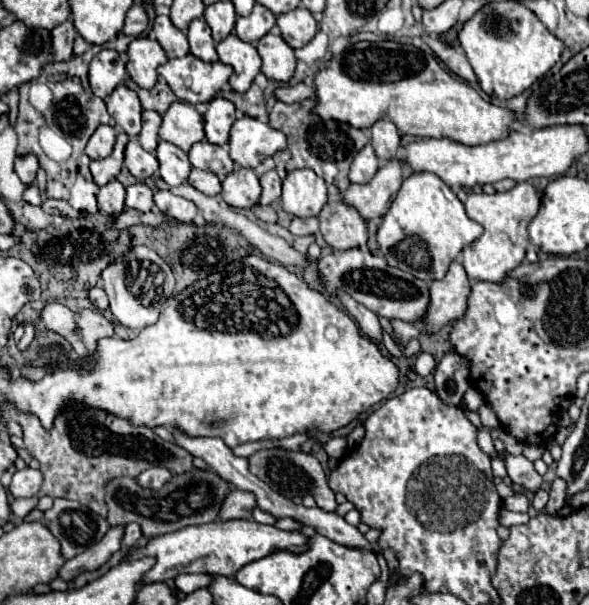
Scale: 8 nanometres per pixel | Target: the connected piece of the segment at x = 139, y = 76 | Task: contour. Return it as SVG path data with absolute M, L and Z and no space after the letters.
M136 37L128 47L128 75L144 89L154 87L158 81L158 67L166 63L168 57L158 41L150 37Z

